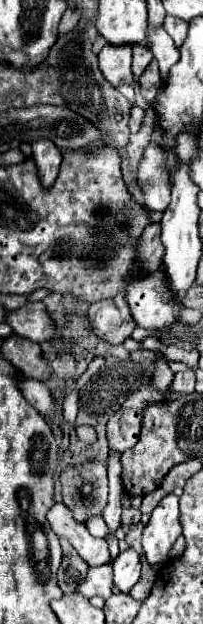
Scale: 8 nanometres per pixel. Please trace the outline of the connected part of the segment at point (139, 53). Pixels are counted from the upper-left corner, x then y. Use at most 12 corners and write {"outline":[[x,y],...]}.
{"outline":[[134,46],[132,72],[136,80],[152,60],[150,48]]}

